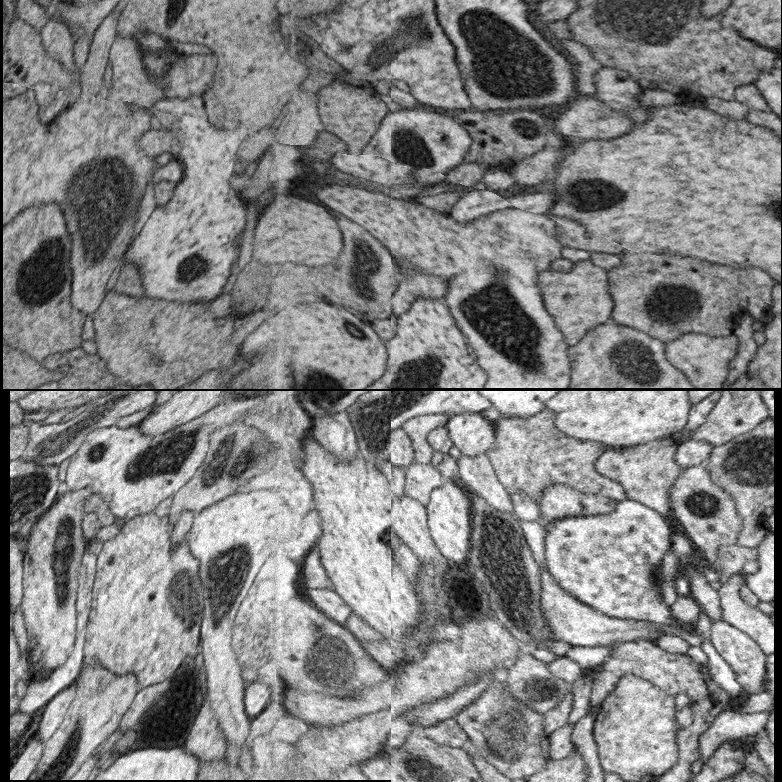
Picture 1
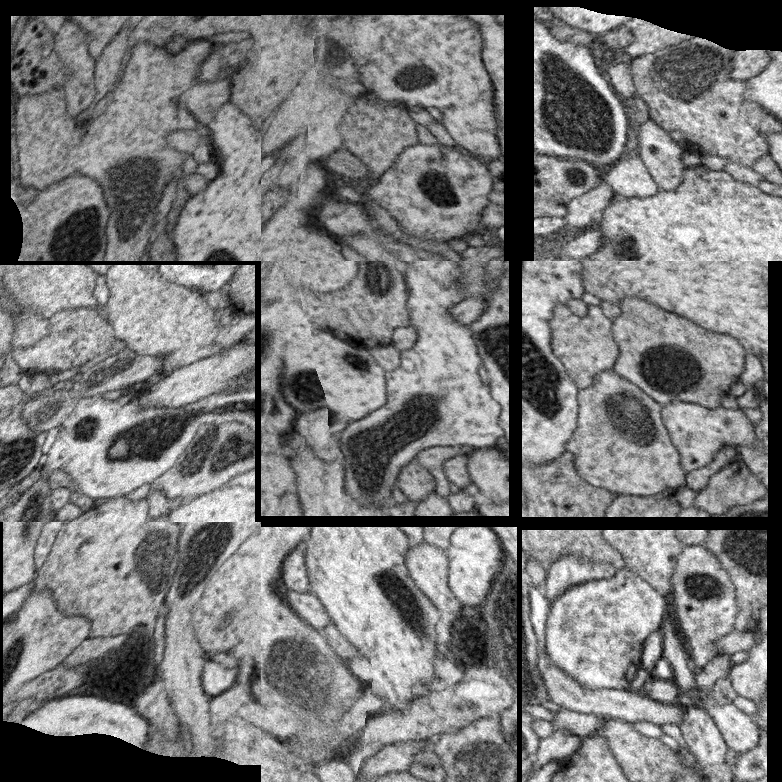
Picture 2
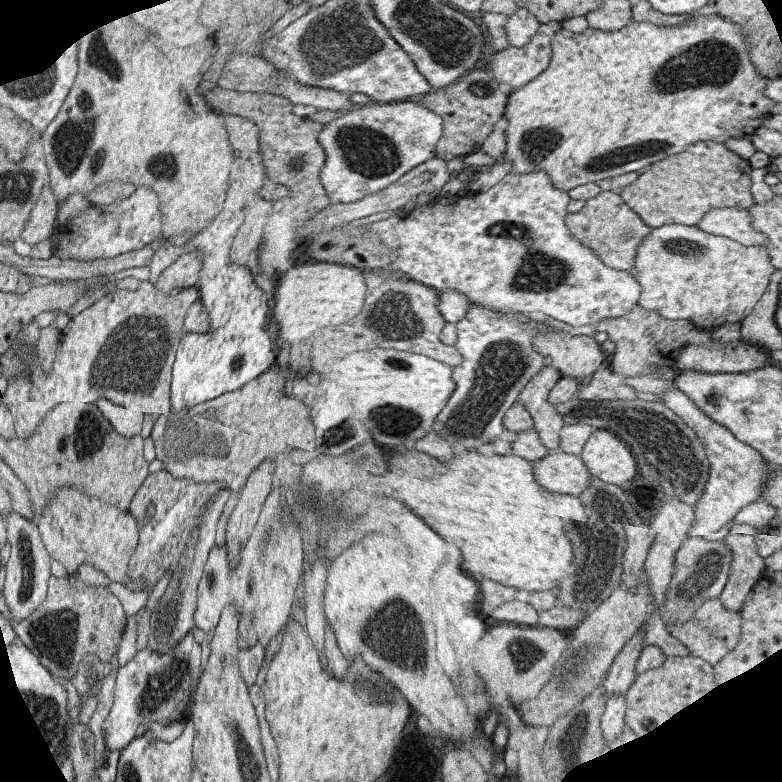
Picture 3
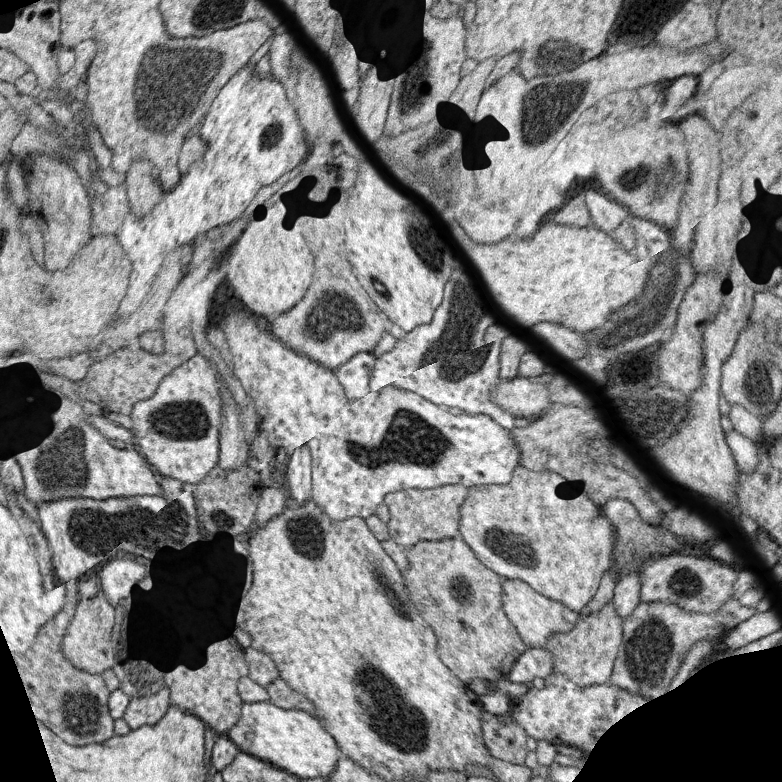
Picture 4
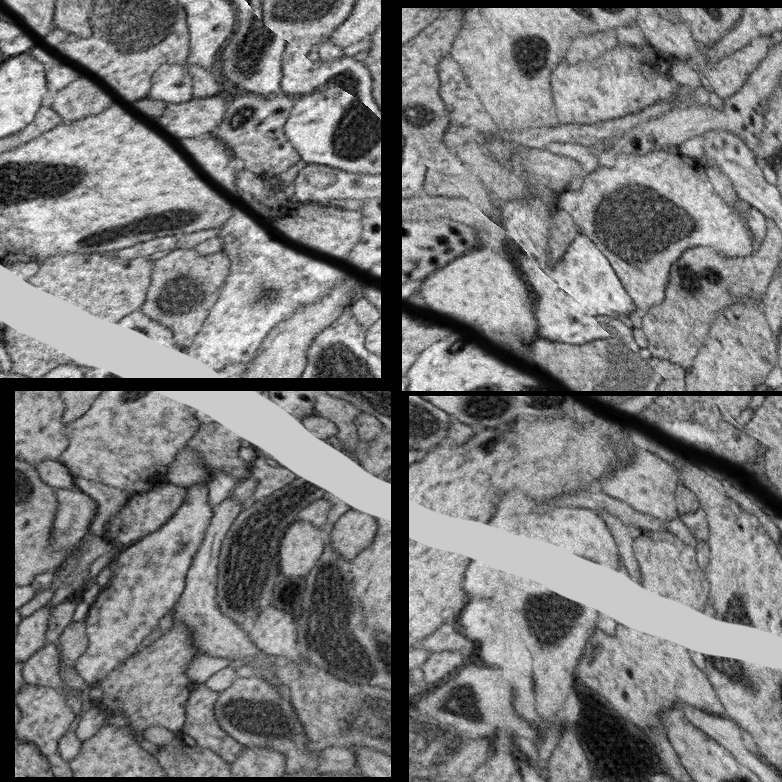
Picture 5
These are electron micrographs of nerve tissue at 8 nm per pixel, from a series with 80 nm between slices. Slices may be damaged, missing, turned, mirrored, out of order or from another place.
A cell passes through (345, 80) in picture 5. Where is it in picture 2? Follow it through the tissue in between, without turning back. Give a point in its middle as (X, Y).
(438, 193)

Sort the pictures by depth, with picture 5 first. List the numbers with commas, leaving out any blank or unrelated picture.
5, 3, 4, 1, 2

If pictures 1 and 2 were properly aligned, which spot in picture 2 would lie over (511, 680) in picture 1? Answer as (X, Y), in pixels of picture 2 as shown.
(493, 720)

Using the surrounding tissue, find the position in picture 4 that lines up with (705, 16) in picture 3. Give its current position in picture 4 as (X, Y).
(345, 743)

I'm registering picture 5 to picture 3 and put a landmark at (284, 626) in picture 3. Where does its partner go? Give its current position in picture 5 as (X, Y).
(655, 523)

